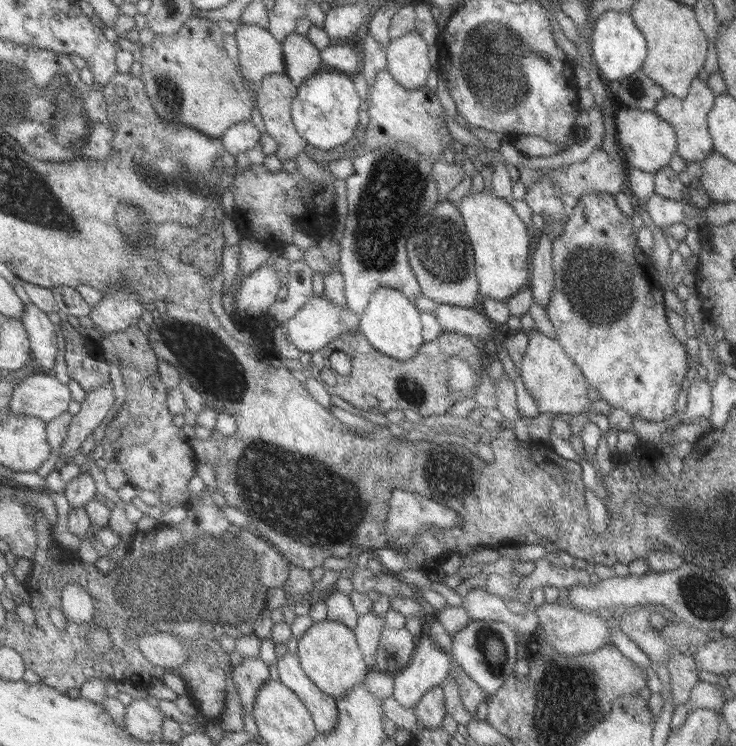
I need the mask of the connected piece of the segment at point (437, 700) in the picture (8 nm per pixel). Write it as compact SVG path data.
M438 686L427 690L411 709L417 722L425 729L441 727L443 716L446 714L443 690Z

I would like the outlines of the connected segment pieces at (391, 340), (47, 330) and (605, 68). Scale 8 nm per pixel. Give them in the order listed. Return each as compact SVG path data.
M379 287L371 293L359 317L357 331L378 353L405 361L413 357L417 347L423 343L419 313L414 303L405 298L401 291Z
M27 303L27 311L22 321L32 342L32 358L37 361L38 372L53 374L55 356L59 354L55 325L49 320L47 313L33 303Z
M606 10L595 19L590 36L591 63L597 66L598 75L607 80L621 80L640 70L646 55L646 42L640 30L633 24L629 13Z

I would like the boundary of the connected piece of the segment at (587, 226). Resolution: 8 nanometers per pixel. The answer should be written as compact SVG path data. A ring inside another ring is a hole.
M592 193L581 196L575 206L573 206L573 209L568 211L567 219L563 224L563 231L552 242L551 265L552 274L554 275L553 290L549 294L549 300L545 304L544 311L554 328L557 343L561 345L565 354L573 361L573 364L577 366L588 386L597 390L601 401L604 401L610 408L625 411L633 419L641 419L649 423L666 419L673 421L677 416L677 413L674 412L675 397L681 387L681 382L685 374L687 374L689 357L687 352L685 352L683 340L671 334L665 316L665 307L662 299L663 289L656 282L656 271L652 269L649 258L640 252L635 237L636 230L632 227L630 218L616 208L613 195Z

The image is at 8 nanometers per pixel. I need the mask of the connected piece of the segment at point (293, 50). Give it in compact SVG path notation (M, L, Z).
M289 33L281 40L284 51L284 74L289 77L293 86L304 84L305 80L318 72L319 50L307 40L306 36Z

